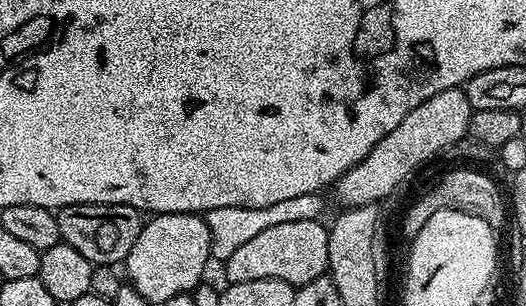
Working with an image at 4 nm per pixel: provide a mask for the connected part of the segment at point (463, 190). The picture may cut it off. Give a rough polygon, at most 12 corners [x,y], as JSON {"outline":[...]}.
{"outline":[[469,167],[449,171],[405,211],[413,240],[440,211],[462,211],[495,229],[507,223],[507,195]]}

